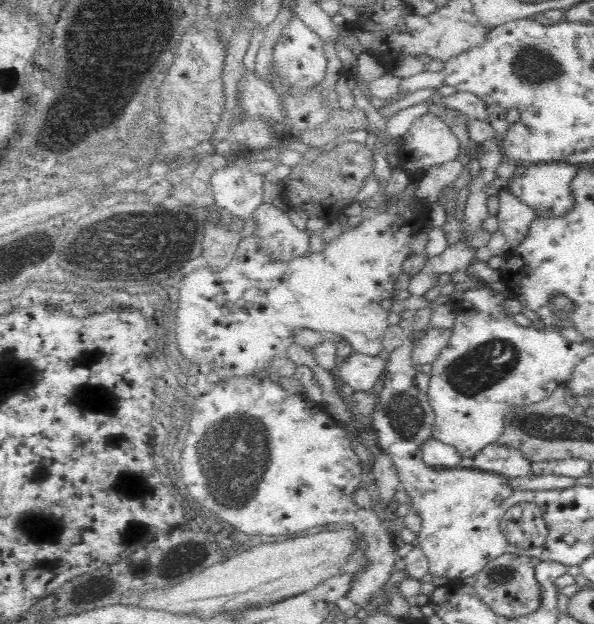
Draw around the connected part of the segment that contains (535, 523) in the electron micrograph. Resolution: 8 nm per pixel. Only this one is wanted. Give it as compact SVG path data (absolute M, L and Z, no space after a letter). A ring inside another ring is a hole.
M531 502L515 504L505 512L500 529L508 542L524 553L535 546L541 546L548 535L542 510Z

